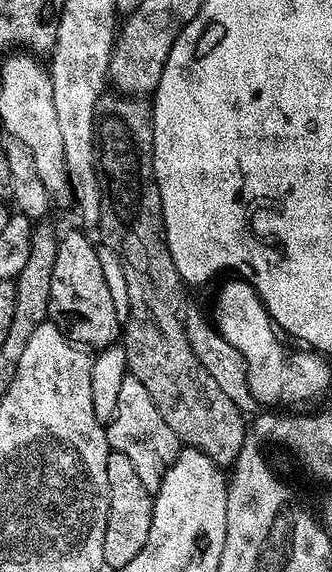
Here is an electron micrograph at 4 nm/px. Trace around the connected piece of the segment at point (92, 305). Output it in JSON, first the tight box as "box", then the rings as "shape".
{"box":[48,229,119,351],"shape":[[[77,229],[62,232],[57,243],[55,267],[51,271],[48,320],[58,325],[73,344],[89,351],[100,351],[114,344],[116,337],[113,336],[119,333],[119,320],[102,273],[98,246],[92,245],[84,237],[86,234]]]}

